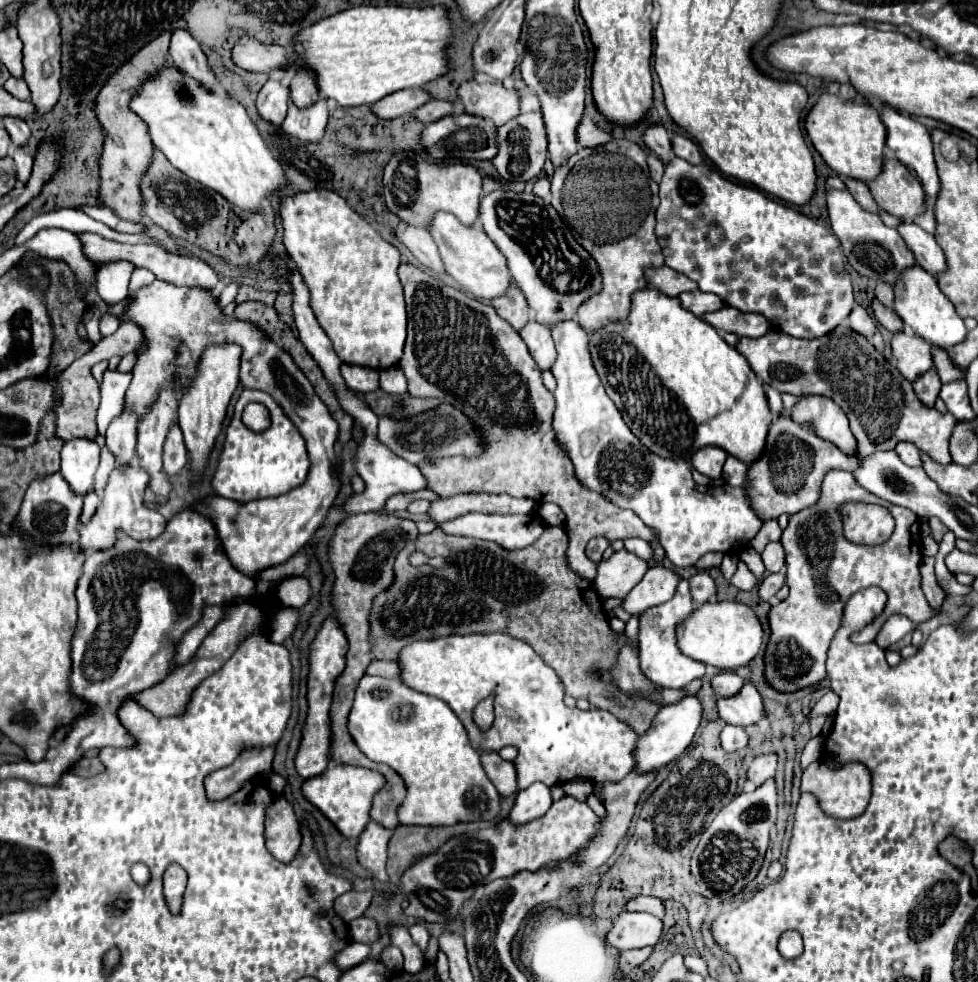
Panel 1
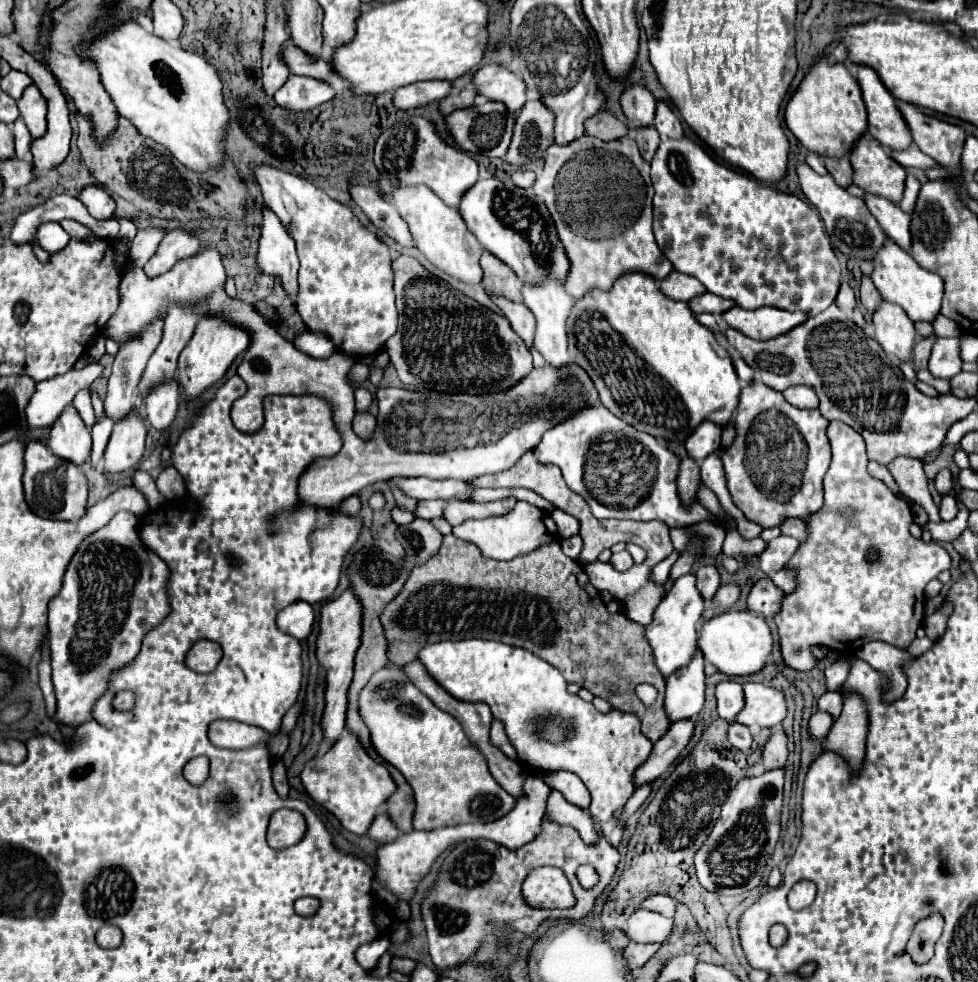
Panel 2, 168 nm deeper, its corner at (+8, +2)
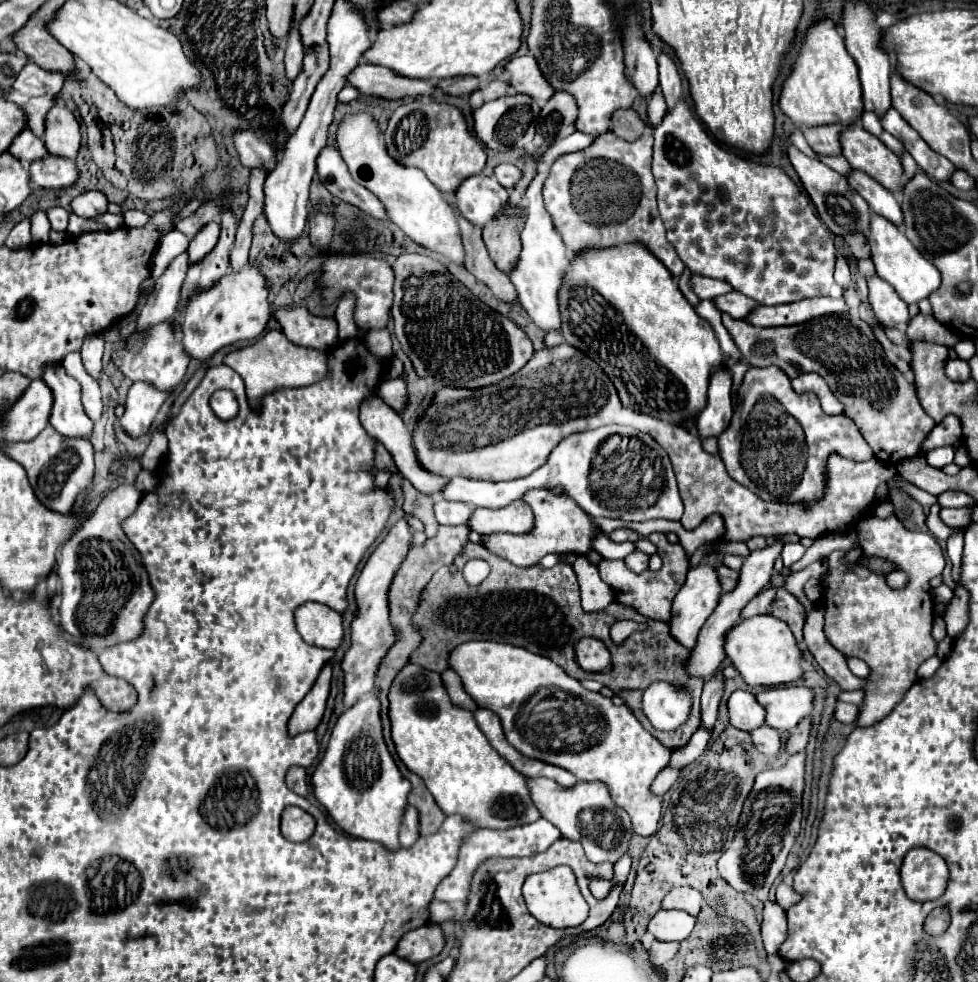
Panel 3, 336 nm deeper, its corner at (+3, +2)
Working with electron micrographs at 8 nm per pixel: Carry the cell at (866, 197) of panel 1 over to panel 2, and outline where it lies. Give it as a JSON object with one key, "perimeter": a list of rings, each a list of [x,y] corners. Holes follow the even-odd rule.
{"perimeter":[[[824,158],[824,166],[830,172],[830,176],[836,180],[836,184],[840,184],[842,188],[848,188],[852,184],[852,176],[854,176],[854,168],[850,164],[848,158]]]}

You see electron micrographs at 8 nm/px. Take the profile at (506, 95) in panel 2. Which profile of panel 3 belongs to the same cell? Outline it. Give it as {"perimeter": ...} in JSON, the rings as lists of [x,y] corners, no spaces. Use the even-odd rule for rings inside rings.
{"perimeter":[[[533,54],[511,58],[505,66],[505,72],[509,72],[509,84],[513,92],[527,94],[539,104],[545,104],[555,94],[555,90],[549,88],[545,76],[541,76],[541,68],[537,68]]]}

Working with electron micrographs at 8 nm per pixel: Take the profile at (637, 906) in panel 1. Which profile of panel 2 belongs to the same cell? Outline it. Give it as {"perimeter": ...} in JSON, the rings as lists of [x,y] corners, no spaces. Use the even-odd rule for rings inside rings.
{"perimeter":[[[656,894],[656,896],[650,896],[646,898],[640,908],[644,910],[652,910],[652,912],[658,912],[658,914],[664,914],[664,916],[674,916],[674,906],[676,906],[676,900],[666,896],[666,894]]]}

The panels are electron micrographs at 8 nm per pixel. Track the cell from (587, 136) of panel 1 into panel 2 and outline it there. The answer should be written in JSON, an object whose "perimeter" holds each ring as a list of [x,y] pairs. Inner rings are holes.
{"perimeter":[[[602,110],[598,112],[596,116],[588,118],[584,122],[584,128],[586,128],[586,134],[588,136],[594,136],[594,138],[600,138],[604,142],[610,142],[610,140],[616,140],[616,138],[622,138],[628,134],[628,128],[616,120],[610,112]]]}

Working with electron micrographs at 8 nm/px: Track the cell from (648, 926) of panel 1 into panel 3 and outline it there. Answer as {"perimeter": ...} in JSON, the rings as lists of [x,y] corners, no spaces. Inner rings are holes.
{"perimeter":[[[659,910],[651,922],[649,922],[649,932],[657,938],[657,940],[685,940],[693,928],[695,928],[697,918],[681,912],[681,910]]]}

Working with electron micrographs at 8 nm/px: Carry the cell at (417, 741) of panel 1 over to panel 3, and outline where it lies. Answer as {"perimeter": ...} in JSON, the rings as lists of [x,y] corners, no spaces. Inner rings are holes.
{"perimeter":[[[407,664],[391,686],[389,718],[399,758],[425,780],[447,816],[461,814],[495,830],[531,824],[541,818],[529,798],[527,778],[497,754],[479,730],[473,714],[449,700],[441,674]]]}

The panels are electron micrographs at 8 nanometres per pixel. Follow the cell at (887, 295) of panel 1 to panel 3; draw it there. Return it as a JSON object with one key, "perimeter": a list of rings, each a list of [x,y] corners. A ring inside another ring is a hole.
{"perimeter":[[[861,232],[849,234],[849,236],[845,238],[845,242],[849,244],[849,248],[851,248],[851,252],[853,252],[853,256],[855,256],[857,260],[867,258],[867,256],[871,254],[871,252],[869,252],[869,244],[867,244],[867,238],[865,238]]]}

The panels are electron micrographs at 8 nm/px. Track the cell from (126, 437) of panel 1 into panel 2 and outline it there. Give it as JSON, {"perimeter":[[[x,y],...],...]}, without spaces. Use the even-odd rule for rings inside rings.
{"perimeter":[[[156,320],[146,332],[142,332],[142,336],[138,336],[138,338],[126,342],[124,346],[120,346],[120,350],[118,350],[118,354],[114,358],[112,376],[108,380],[108,394],[106,394],[106,400],[104,400],[106,418],[112,418],[114,422],[128,418],[128,414],[134,408],[134,396],[136,396],[136,390],[138,390],[138,382],[142,378],[144,366],[146,366],[150,354],[154,352],[154,348],[158,346],[160,338],[162,338],[162,320]]]}

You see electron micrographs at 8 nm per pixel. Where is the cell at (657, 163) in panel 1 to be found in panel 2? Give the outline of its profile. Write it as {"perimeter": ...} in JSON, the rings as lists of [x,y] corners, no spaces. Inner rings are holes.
{"perimeter":[[[650,126],[650,128],[638,128],[636,134],[634,134],[634,138],[636,138],[636,144],[640,148],[640,154],[644,156],[646,162],[650,162],[652,156],[656,154],[658,144],[660,144],[660,136],[658,136],[656,128],[654,126]]]}

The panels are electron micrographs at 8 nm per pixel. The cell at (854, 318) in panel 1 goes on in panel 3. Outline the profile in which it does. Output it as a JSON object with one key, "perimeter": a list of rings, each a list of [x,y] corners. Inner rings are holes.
{"perimeter":[[[837,252],[837,260],[835,260],[835,282],[837,282],[841,288],[851,286],[851,272],[849,272],[847,260],[845,260],[839,252]]]}

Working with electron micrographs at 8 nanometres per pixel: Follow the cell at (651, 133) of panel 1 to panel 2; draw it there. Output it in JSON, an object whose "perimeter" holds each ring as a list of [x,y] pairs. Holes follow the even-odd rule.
{"perimeter":[[[632,86],[628,88],[620,98],[622,110],[628,120],[634,120],[638,128],[652,126],[654,112],[656,112],[656,100],[644,86]]]}

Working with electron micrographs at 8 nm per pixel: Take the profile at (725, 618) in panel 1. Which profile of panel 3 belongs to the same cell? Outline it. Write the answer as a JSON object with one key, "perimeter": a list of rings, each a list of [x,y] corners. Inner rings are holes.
{"perimeter":[[[753,616],[739,622],[725,638],[725,652],[751,688],[787,686],[797,682],[805,672],[801,666],[803,650],[799,648],[799,642],[791,634],[789,626],[775,616]]]}

